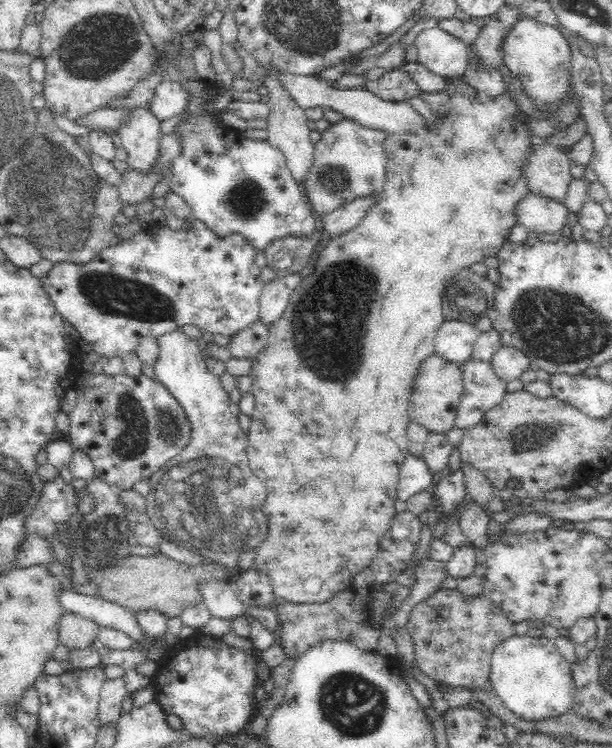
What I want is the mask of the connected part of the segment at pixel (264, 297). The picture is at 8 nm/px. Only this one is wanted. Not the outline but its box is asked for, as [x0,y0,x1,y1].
[259,277,290,326]

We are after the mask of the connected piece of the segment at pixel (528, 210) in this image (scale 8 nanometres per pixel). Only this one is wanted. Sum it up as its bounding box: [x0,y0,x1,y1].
[513,191,566,237]

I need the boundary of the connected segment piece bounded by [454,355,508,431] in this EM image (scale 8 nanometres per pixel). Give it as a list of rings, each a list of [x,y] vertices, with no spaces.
[[[470,355],[459,367],[463,389],[454,428],[464,431],[480,423],[488,410],[502,402],[508,390],[507,382],[496,374],[491,361]]]

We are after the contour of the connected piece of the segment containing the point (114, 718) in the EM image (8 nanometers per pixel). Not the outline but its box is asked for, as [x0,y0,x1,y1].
[95,678,129,730]

